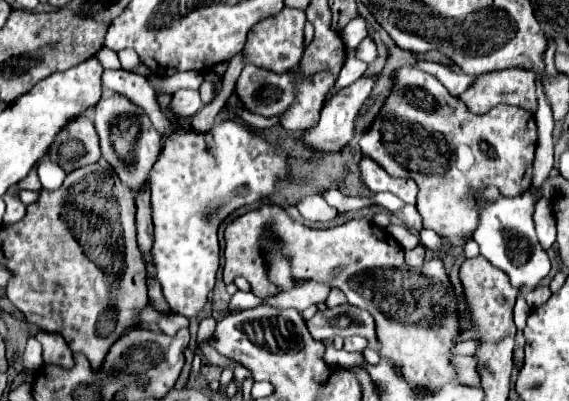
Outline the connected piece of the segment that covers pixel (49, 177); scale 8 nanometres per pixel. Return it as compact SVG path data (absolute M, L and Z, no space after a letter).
M46 158L38 164L38 178L40 178L40 184L44 190L60 188L60 184L64 182L64 176L66 176L66 172L50 158Z

